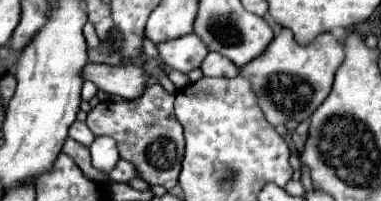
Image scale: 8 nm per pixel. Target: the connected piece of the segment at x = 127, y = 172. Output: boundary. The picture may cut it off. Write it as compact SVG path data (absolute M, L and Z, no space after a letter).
M120 160L116 168L110 172L110 178L114 182L130 182L132 178L138 178L138 172L134 172L134 164L126 164L126 160Z

